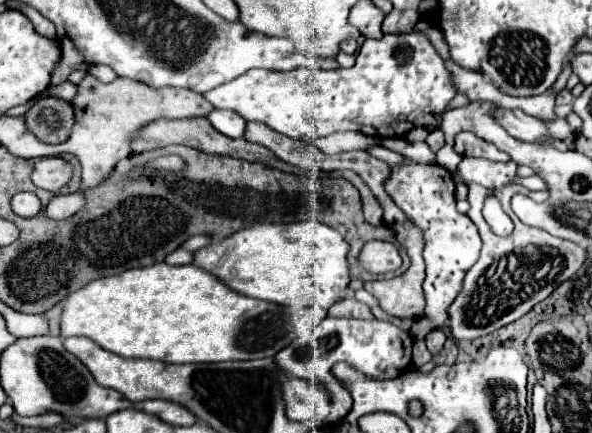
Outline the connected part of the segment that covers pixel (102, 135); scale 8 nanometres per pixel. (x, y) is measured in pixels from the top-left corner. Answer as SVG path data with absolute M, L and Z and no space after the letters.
M86 73L78 85L76 97L70 101L74 109L74 129L72 129L72 151L78 151L82 165L82 184L80 191L68 195L56 195L44 208L46 217L66 219L85 206L84 190L96 187L108 177L112 167L130 155L128 143L134 139L136 131L156 119L184 119L184 117L206 117L214 107L200 95L190 89L178 87L150 87L134 79L118 77L112 83L102 83L94 75Z

